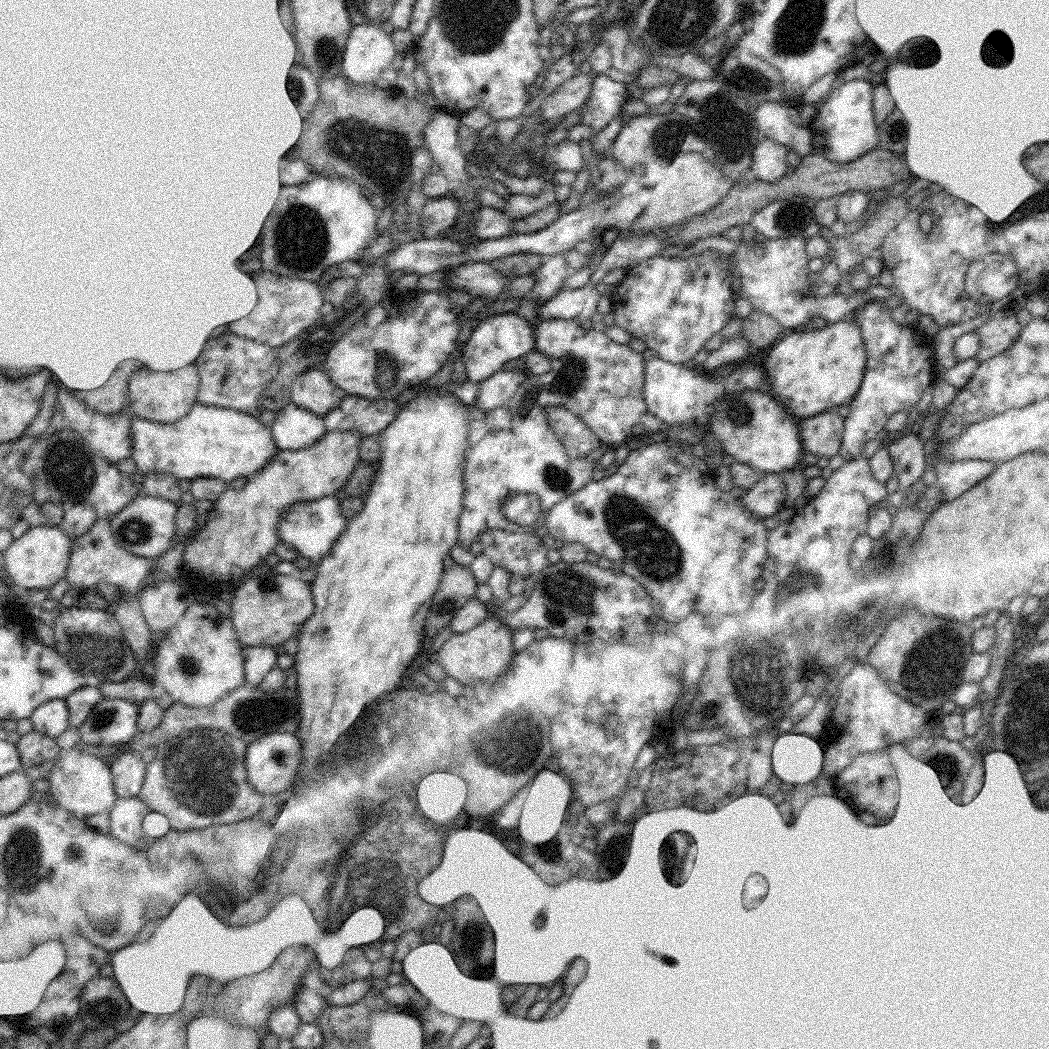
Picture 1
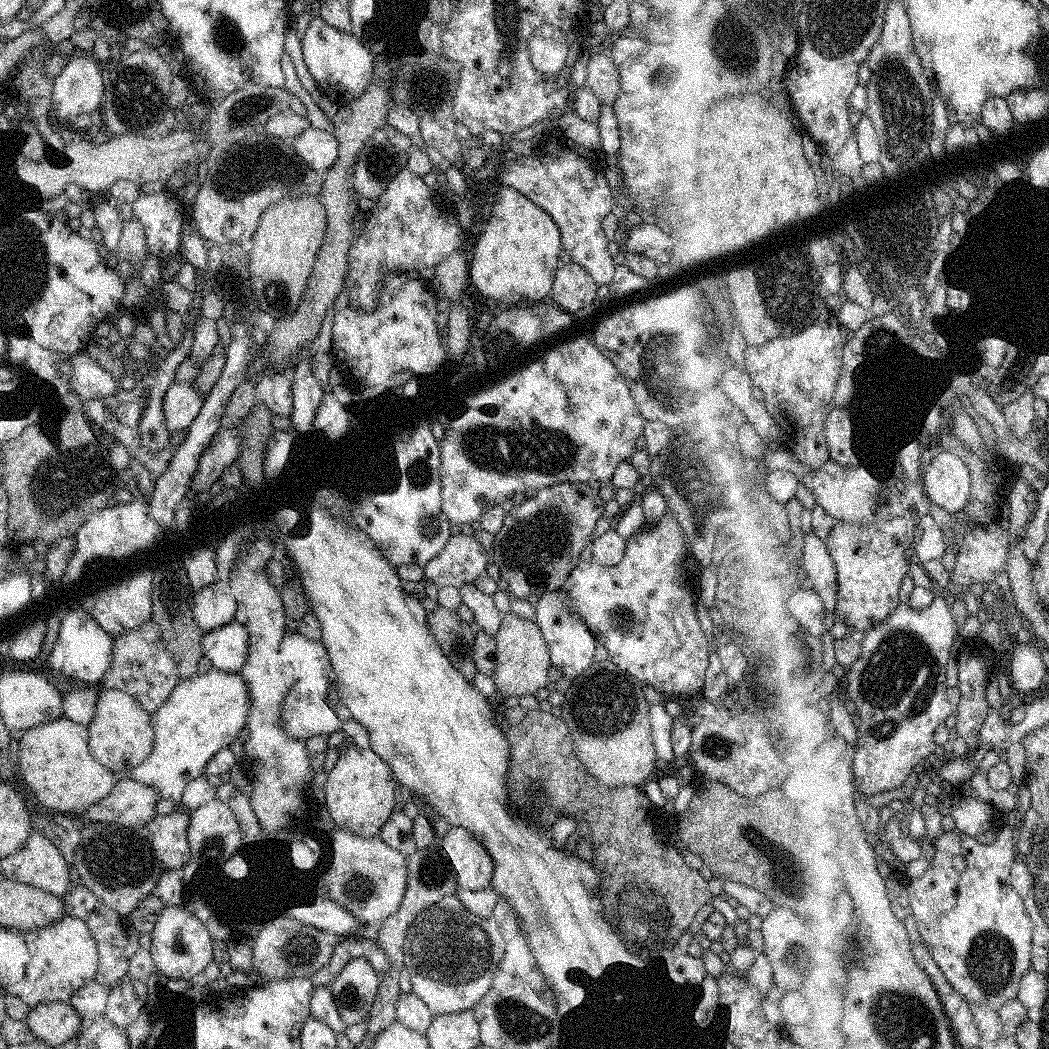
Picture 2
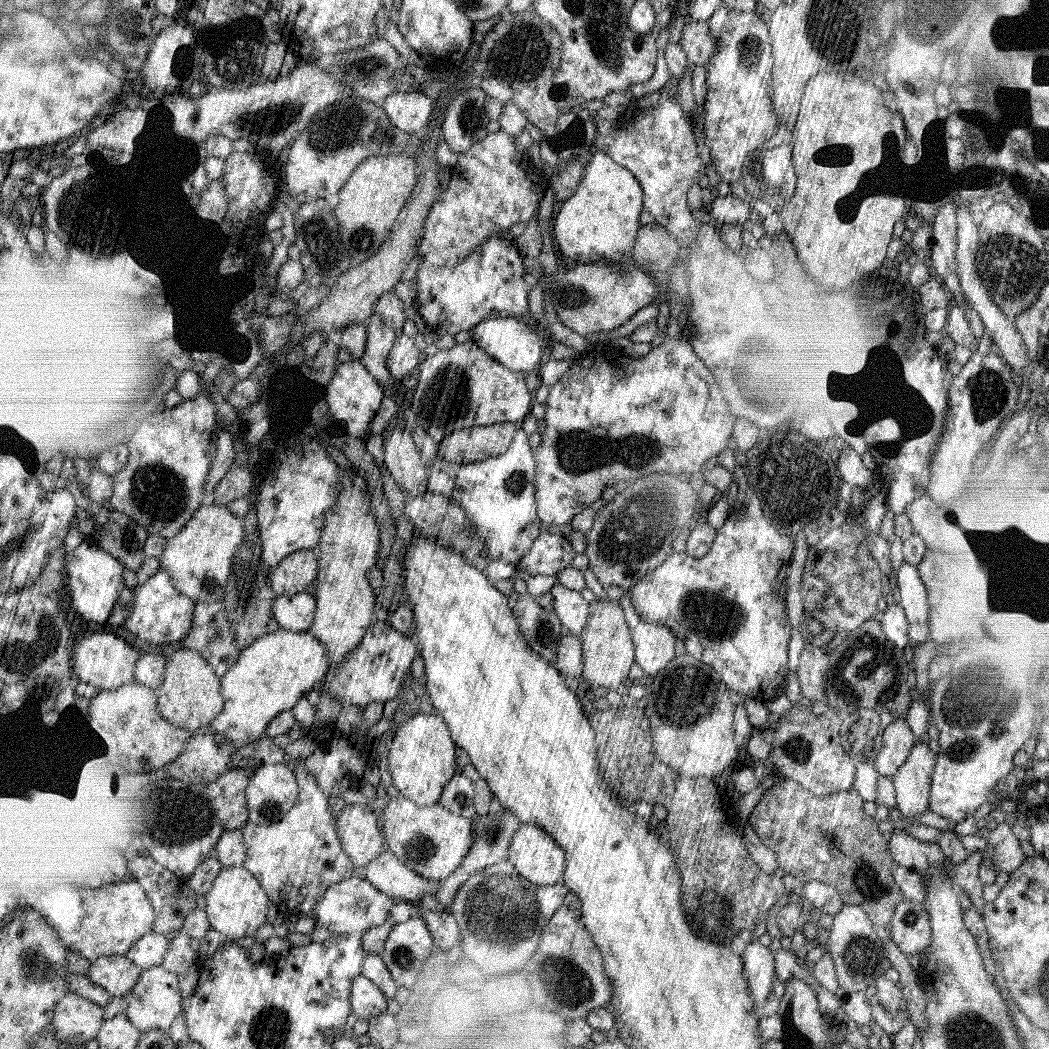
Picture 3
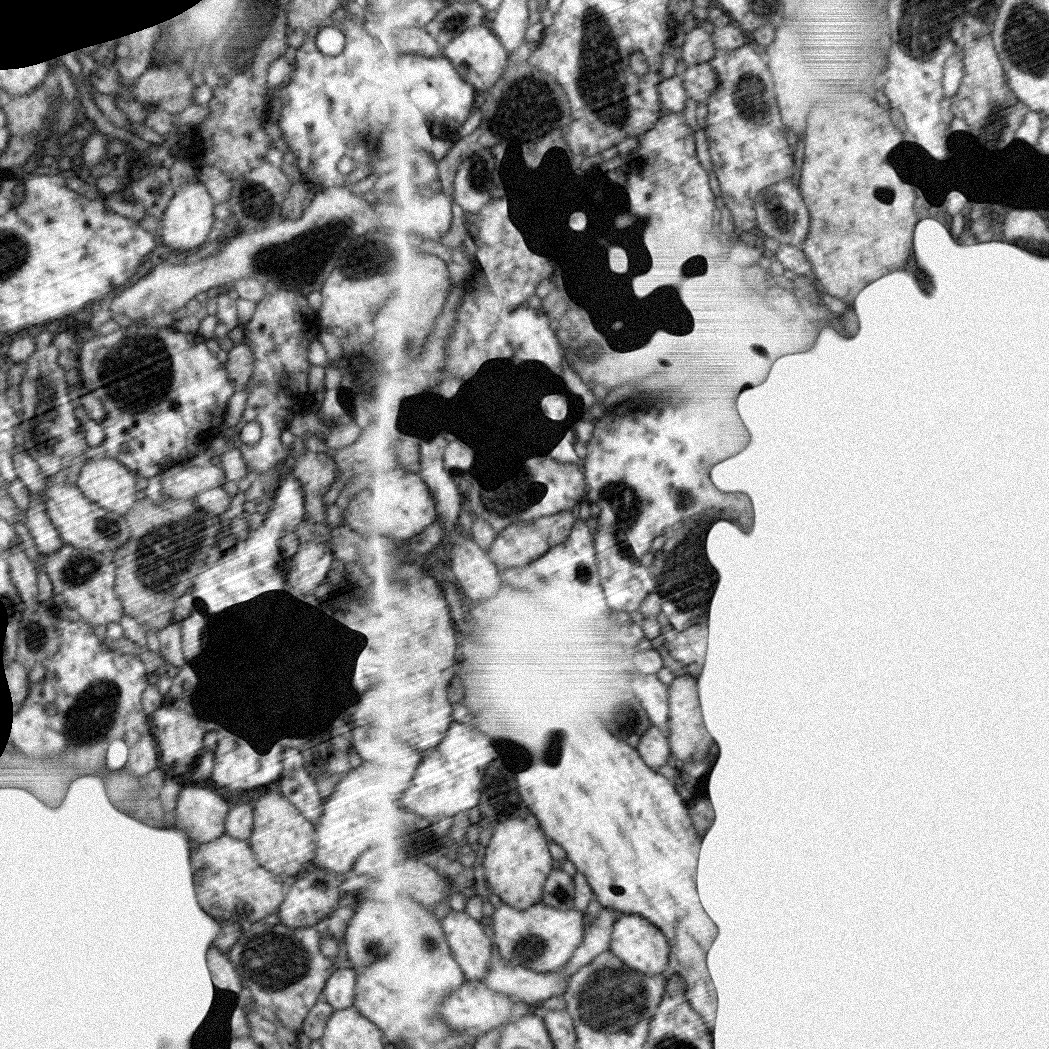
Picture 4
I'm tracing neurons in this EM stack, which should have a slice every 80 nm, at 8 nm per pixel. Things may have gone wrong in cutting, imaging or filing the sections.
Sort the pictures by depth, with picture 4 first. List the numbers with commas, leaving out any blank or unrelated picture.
4, 3, 2, 1

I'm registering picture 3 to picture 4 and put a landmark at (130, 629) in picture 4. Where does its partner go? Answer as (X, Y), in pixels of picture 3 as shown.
(63, 472)

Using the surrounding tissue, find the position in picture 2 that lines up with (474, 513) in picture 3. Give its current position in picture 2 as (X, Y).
(377, 508)

